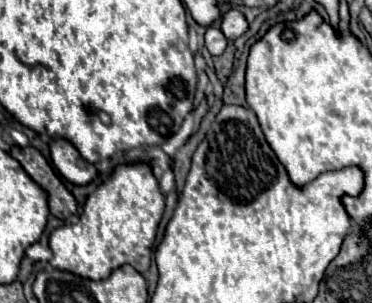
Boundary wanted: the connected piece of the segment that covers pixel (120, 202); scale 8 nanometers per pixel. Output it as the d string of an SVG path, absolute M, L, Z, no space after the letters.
M136 162L116 166L112 176L86 198L78 222L64 224L50 234L48 242L54 252L50 264L90 280L102 280L122 264L130 264L144 274L152 260L152 244L164 204L166 196L150 164Z

